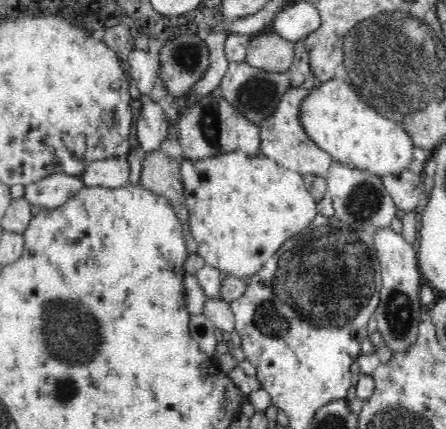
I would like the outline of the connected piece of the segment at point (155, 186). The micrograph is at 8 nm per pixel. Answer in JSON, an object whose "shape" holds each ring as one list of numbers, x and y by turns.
{"shape":[[158,151,146,153,138,184,143,189,166,197,179,221,186,223,189,214,183,195,181,177,179,177,180,164,181,159,167,157]]}

